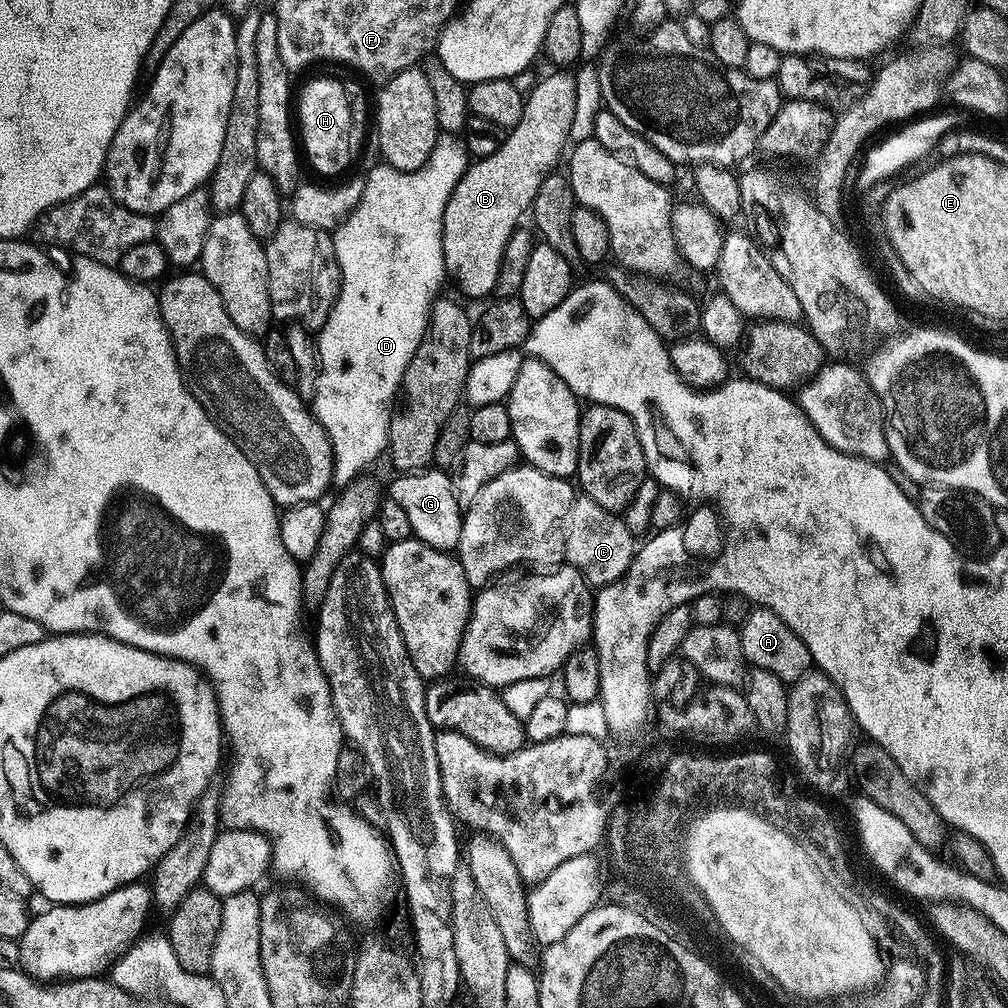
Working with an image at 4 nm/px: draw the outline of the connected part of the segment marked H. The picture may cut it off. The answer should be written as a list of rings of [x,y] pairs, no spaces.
[[[320,76],[310,81],[301,92],[299,89],[298,104],[299,100],[298,140],[306,160],[308,155],[313,170],[324,176],[336,176],[346,171],[352,158],[352,104],[348,101],[347,90],[338,81]]]

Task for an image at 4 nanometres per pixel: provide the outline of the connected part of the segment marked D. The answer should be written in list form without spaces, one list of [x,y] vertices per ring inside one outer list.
[[[456,134],[437,135],[436,145],[430,154],[430,158],[426,158],[426,162],[422,166],[418,166],[418,170],[403,172],[393,168],[387,162],[380,162],[377,168],[369,170],[368,176],[363,177],[364,189],[358,206],[354,206],[354,210],[344,219],[344,223],[334,229],[332,241],[340,267],[340,292],[336,295],[334,306],[330,310],[323,328],[318,333],[318,367],[320,373],[316,379],[316,396],[310,402],[310,408],[316,417],[316,421],[324,427],[324,433],[328,436],[328,442],[332,447],[332,479],[336,484],[340,483],[340,486],[347,486],[359,479],[360,476],[365,475],[371,469],[368,467],[380,455],[382,457],[385,455],[388,446],[388,426],[392,417],[394,401],[400,391],[404,371],[410,362],[410,358],[414,358],[414,354],[424,337],[424,331],[428,329],[428,313],[432,307],[432,301],[437,299],[439,293],[436,291],[439,290],[440,283],[446,280],[443,260],[443,215],[446,214],[447,202],[449,202],[451,194],[454,193],[454,188],[458,186],[459,180],[463,178],[463,174],[469,165],[468,149],[465,148],[463,139]]]

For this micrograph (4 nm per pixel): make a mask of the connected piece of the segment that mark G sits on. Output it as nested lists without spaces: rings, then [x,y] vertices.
[[[435,466],[419,472],[401,472],[393,475],[392,485],[386,492],[391,500],[398,502],[410,518],[415,539],[429,544],[440,552],[451,553],[458,546],[464,521],[462,509],[454,498],[452,476]]]

